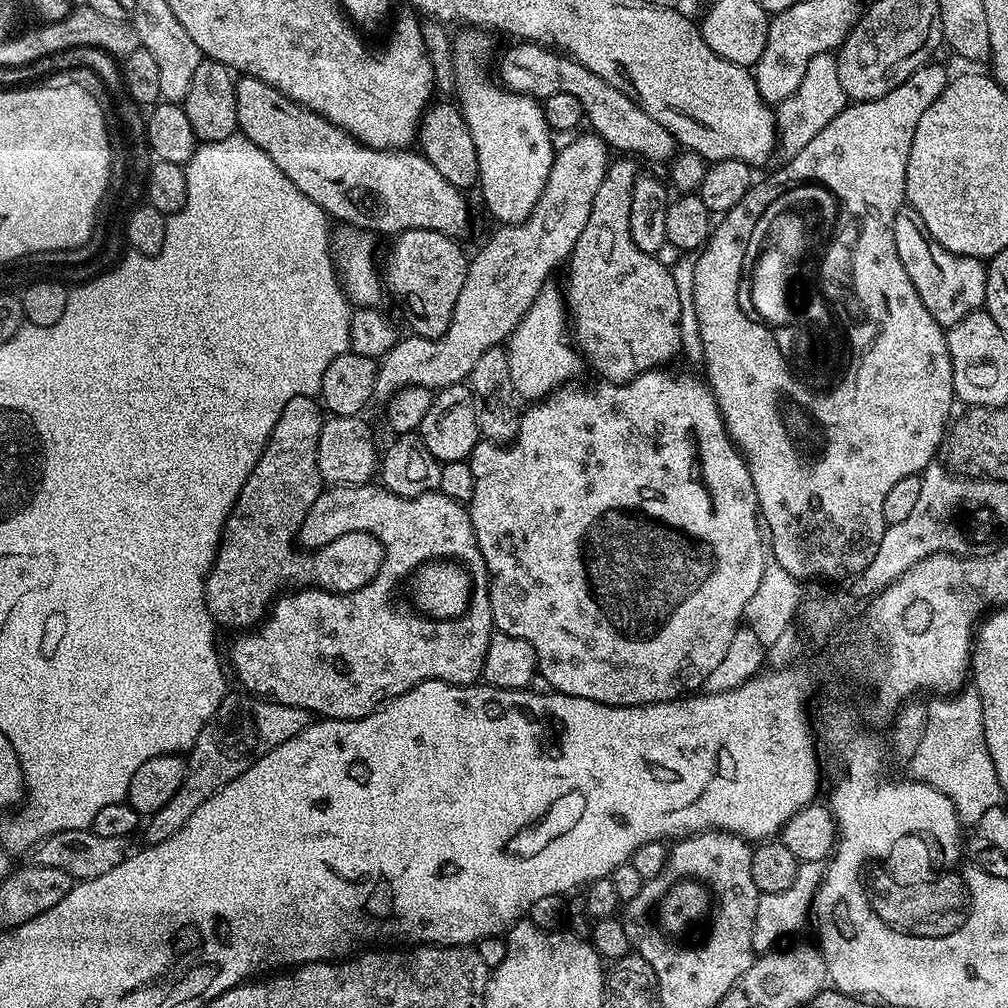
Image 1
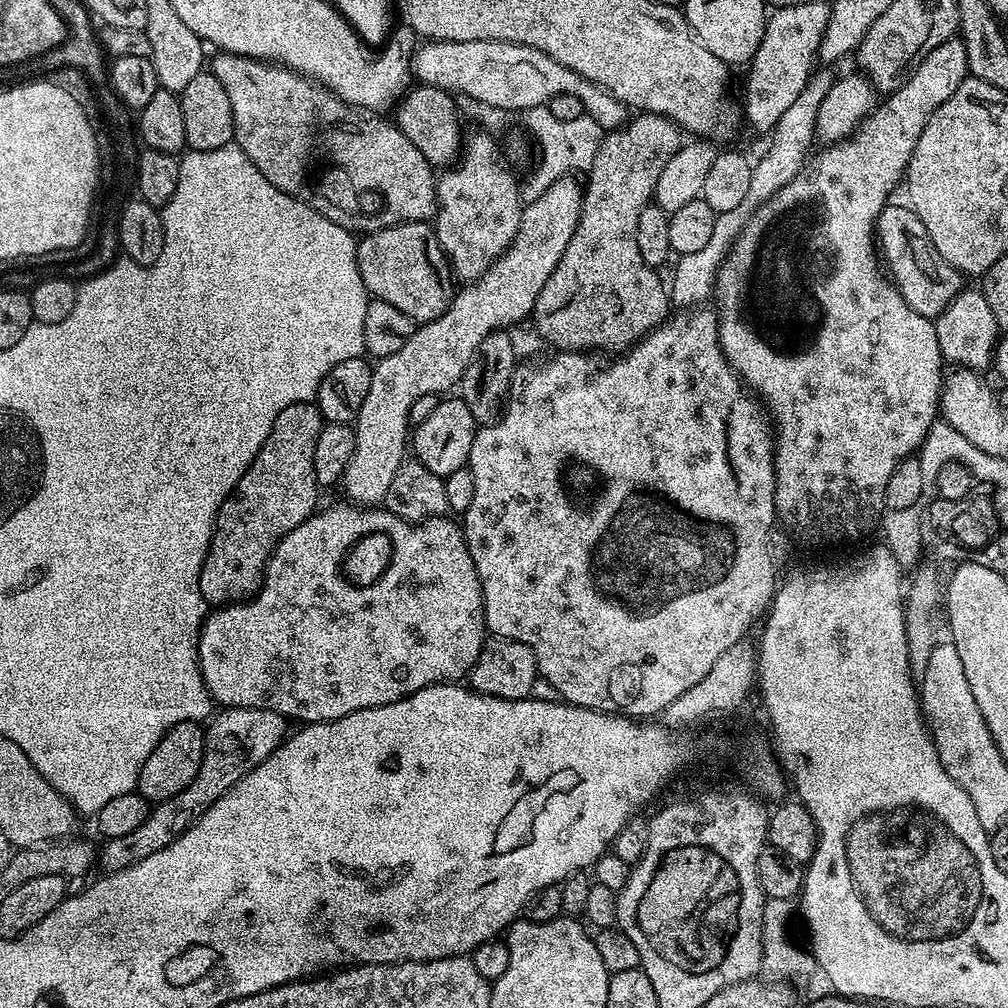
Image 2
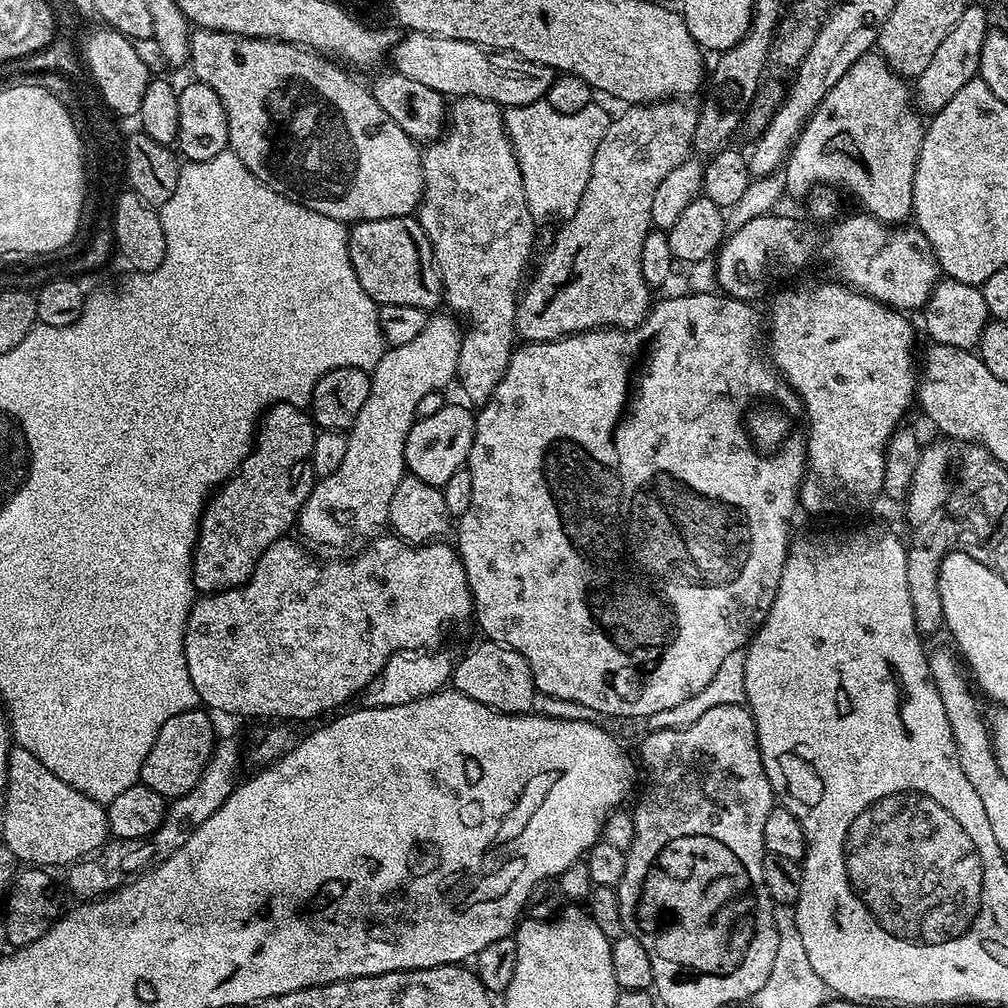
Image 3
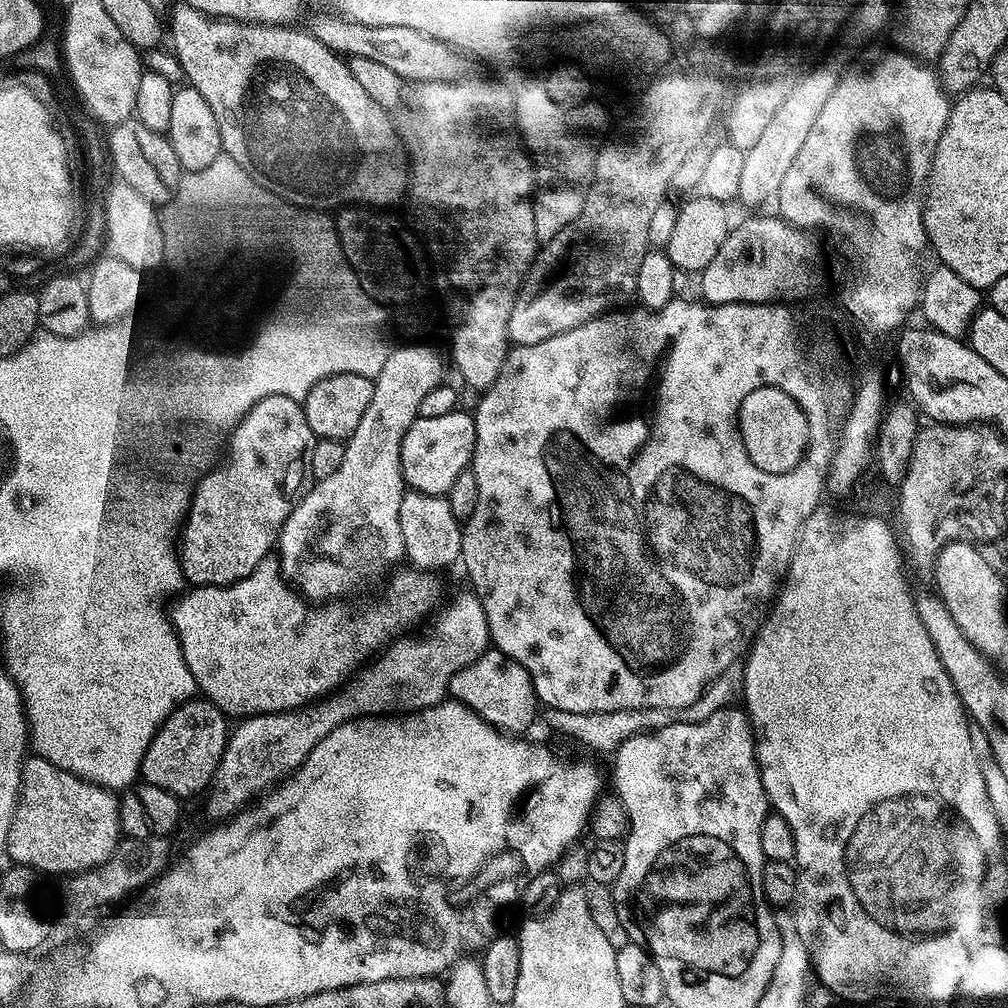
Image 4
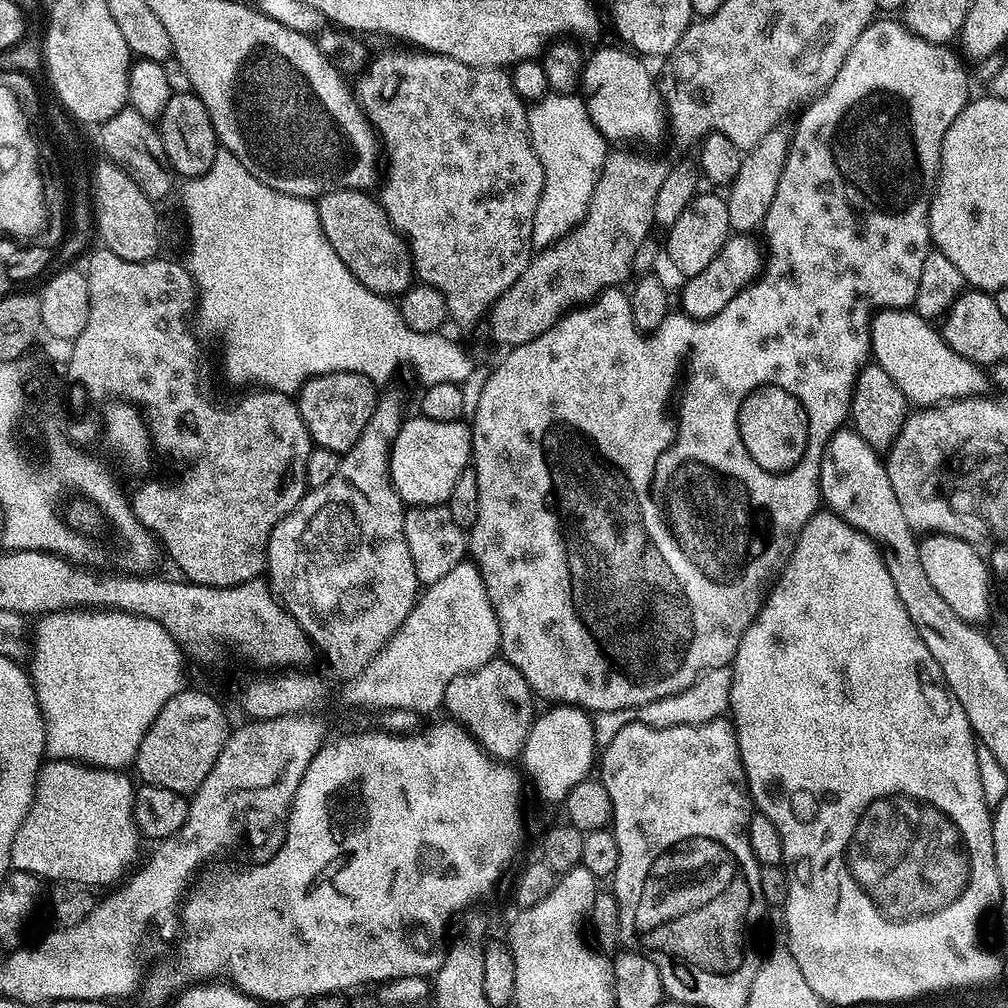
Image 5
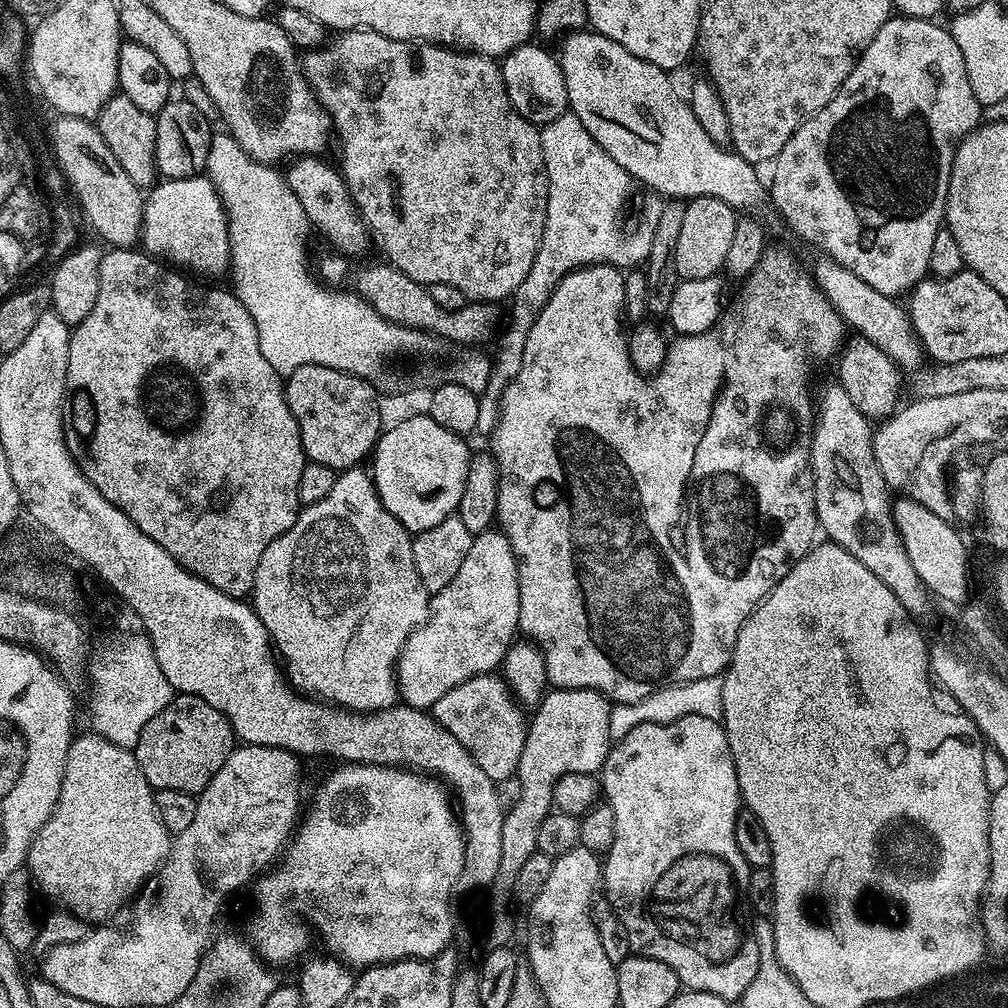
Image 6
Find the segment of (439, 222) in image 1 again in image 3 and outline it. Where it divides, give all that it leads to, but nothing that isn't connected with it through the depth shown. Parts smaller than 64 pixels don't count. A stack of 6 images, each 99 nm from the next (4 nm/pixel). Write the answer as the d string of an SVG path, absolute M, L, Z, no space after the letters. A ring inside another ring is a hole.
M196 28L192 32L192 41L190 42L190 69L197 81L206 86L210 86L210 90L214 90L214 94L218 94L218 98L222 100L222 110L226 110L226 126L228 127L228 148L236 155L239 160L246 166L246 170L250 170L250 174L254 174L266 186L270 186L278 194L282 194L286 198L290 198L294 202L298 202L302 206L306 206L310 210L314 210L318 214L322 214L326 218L334 218L335 220L343 220L345 222L357 222L364 220L386 220L394 219L399 216L411 216L419 209L421 199L424 194L424 166L422 163L422 152L412 139L406 134L406 130L402 130L402 126L398 126L390 118L390 114L386 114L386 110L382 110L382 106L378 106L378 102L372 97L371 91L367 87L364 88L352 76L347 76L340 68L335 68L331 59L325 58L307 48L301 48L298 44L287 44L281 40L263 40L262 38L254 38L253 36L235 36L229 32L215 32L213 28Z

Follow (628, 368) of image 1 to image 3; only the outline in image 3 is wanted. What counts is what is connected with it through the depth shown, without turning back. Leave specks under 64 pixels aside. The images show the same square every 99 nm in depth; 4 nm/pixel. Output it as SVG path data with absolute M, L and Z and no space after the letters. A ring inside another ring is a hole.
M680 98L654 104L634 104L623 109L621 116L613 115L608 122L594 162L590 166L590 182L578 202L578 210L559 225L560 233L552 249L544 256L540 269L523 289L516 306L516 330L525 341L562 340L577 332L595 332L606 328L637 328L649 314L654 303L653 289L642 274L642 246L652 228L650 205L658 182L674 170L693 151L697 109Z

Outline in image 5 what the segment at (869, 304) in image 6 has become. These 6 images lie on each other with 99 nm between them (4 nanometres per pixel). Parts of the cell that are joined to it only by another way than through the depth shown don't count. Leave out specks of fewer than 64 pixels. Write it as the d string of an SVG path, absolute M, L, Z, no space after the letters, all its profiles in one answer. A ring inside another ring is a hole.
M882 308L873 315L871 321L872 329L870 338L872 339L871 359L890 378L894 378L894 386L902 390L902 394L907 398L912 406L931 406L943 404L950 400L964 400L968 396L979 397L986 384L986 374L981 365L972 360L962 358L944 341L943 335L939 331L932 329L933 325L929 321L923 320L914 310L906 308Z

